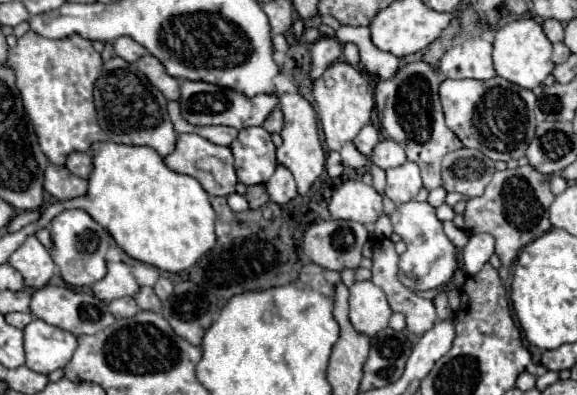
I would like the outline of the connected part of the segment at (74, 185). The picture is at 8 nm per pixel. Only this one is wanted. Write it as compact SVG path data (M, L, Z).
M50 163L44 171L44 189L60 201L84 195L86 187L88 187L88 181L82 177L76 177L66 167L54 167Z

